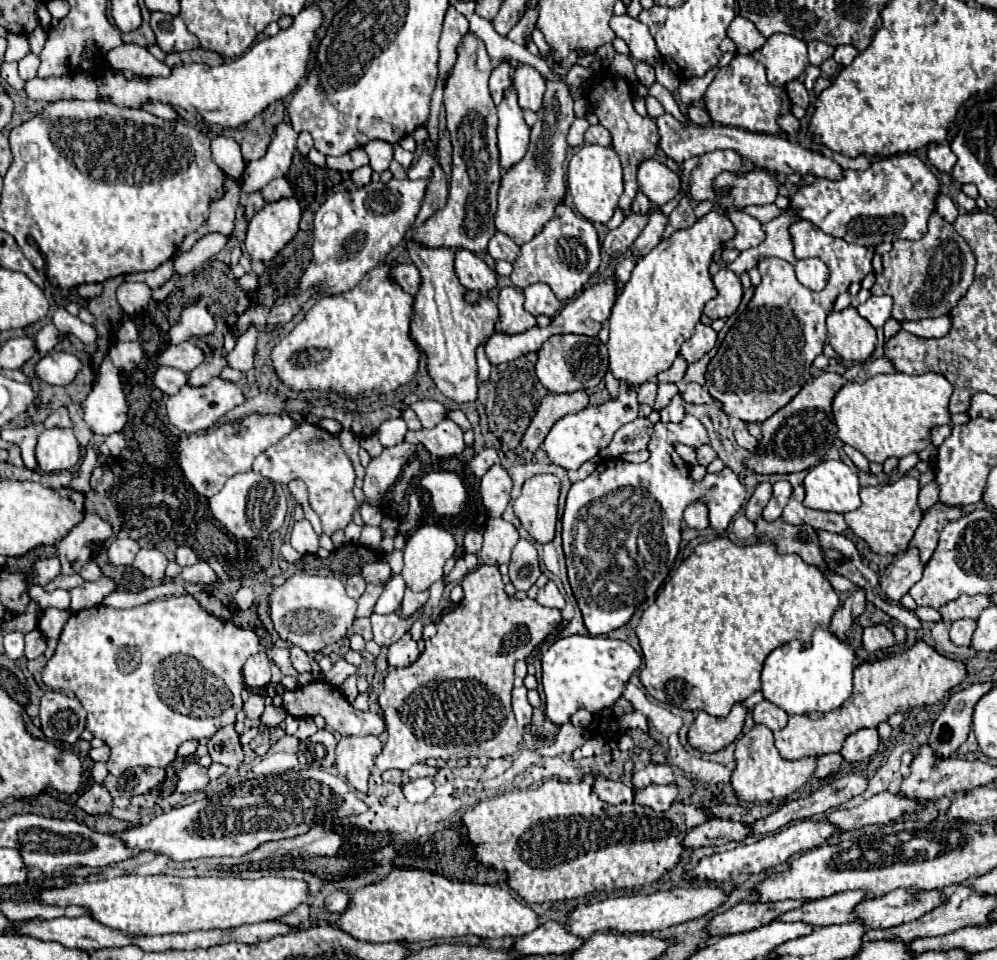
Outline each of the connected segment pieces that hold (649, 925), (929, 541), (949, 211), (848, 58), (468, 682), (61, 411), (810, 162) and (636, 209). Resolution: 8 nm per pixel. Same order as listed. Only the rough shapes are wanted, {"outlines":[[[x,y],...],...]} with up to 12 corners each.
{"outlines":[[[719,887],[577,905],[565,929],[651,933],[713,913]],[[933,505],[923,515],[909,547],[927,565],[939,533],[949,523],[949,507]],[[937,195],[937,209],[945,221],[957,219],[955,203],[943,195]],[[851,45],[835,49],[833,59],[839,65],[849,65],[857,51]],[[495,565],[385,677],[381,771],[519,747],[513,665],[561,623]],[[59,407],[43,421],[51,427],[73,427],[67,409]],[[655,119],[659,147],[683,163],[731,149],[773,173],[841,177],[841,167],[779,135]],[[639,191],[631,211],[645,215],[651,209],[649,199]]]}

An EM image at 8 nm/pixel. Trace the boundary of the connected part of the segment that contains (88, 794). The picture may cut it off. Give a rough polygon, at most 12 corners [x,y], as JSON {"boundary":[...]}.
{"boundary":[[95,783],[77,805],[87,815],[111,811],[109,791]]}

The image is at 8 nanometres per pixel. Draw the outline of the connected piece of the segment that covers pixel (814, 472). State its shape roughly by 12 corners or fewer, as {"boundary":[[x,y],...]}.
{"boundary":[[821,461],[803,485],[805,507],[847,513],[861,505],[857,473]]}

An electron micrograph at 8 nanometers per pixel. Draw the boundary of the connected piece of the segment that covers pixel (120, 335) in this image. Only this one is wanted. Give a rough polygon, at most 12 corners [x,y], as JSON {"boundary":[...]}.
{"boundary":[[133,318],[121,323],[115,338],[120,342],[138,340]]}

